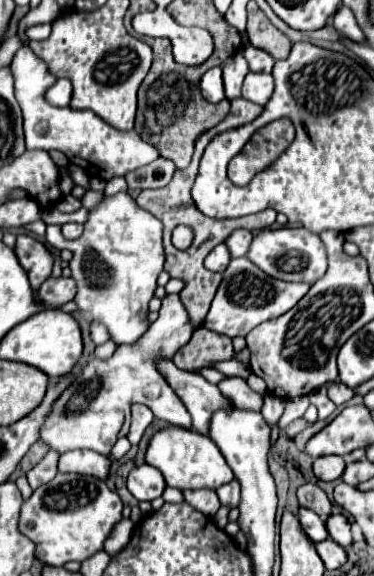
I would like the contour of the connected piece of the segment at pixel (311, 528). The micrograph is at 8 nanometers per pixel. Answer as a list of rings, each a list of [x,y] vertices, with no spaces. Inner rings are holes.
[[[299,507],[299,515],[297,515],[297,517],[299,517],[299,521],[301,521],[303,531],[305,531],[315,543],[327,539],[327,527],[325,527],[323,519],[321,519],[315,511],[309,511],[309,509],[305,509],[305,507]]]

